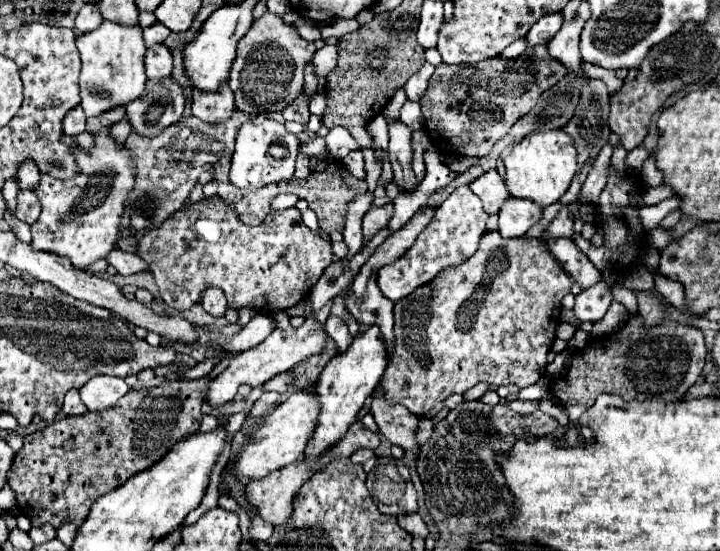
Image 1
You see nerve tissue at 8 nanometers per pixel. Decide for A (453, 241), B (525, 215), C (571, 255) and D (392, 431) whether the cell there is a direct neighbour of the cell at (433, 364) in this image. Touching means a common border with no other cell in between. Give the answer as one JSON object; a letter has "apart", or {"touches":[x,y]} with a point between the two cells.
{"A":{"touches":[468,257]},"B":{"touches":[507,238]},"C":{"touches":[558,261]},"D":{"touches":[396,403]}}

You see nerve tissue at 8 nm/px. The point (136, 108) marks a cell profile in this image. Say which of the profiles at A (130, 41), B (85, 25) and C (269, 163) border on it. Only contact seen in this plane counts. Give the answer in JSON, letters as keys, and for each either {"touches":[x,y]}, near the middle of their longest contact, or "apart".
{"A":{"touches":[139,96]},"B":"apart","C":"apart"}

